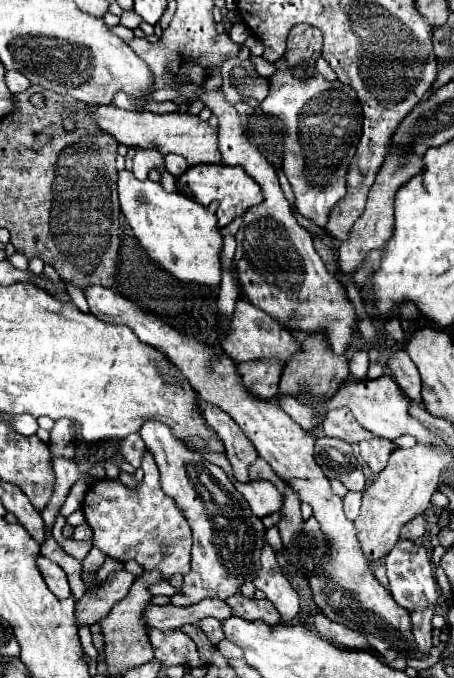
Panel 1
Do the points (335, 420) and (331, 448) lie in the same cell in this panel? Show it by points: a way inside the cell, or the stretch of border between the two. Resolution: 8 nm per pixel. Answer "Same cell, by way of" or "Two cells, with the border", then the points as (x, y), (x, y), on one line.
Two cells, with the border (320, 435), (331, 438), (338, 438), (342, 441), (346, 441), (346, 443), (351, 444)

